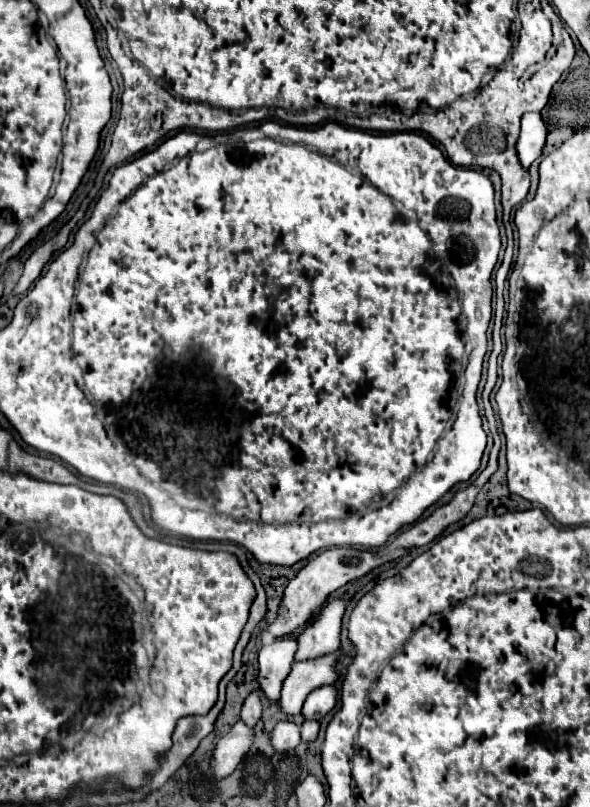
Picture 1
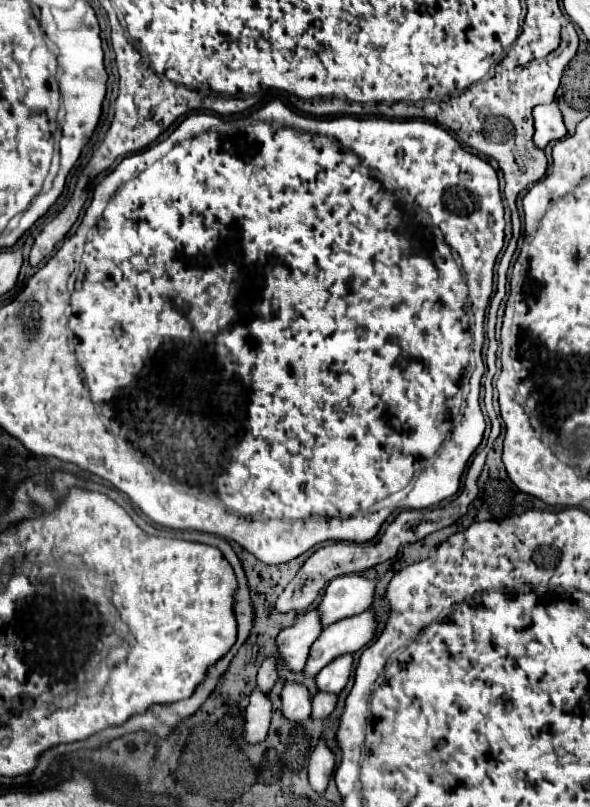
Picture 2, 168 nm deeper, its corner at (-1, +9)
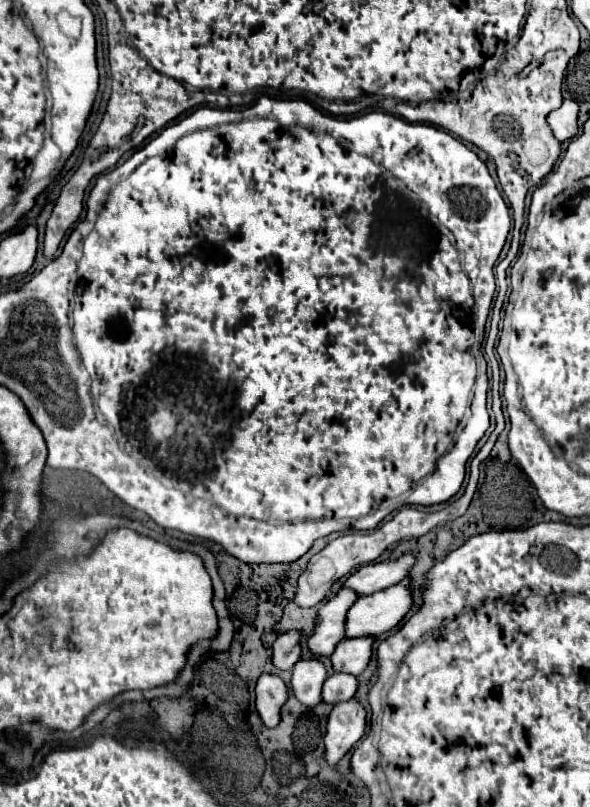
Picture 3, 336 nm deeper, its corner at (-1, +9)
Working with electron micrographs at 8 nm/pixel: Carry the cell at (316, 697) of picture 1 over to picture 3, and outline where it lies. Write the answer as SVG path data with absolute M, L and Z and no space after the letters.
M353 637L337 645L331 655L331 665L335 671L361 675L371 661L371 647L377 637Z

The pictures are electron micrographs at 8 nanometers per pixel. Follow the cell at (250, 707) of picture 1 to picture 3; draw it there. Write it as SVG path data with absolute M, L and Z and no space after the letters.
M291 629L277 637L273 643L273 665L277 669L293 669L293 665L301 659L301 631Z

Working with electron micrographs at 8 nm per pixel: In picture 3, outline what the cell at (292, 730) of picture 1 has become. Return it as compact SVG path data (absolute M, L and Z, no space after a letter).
M301 659L293 667L293 677L291 677L291 687L295 697L303 701L303 705L315 707L321 701L321 687L325 679L327 679L327 669L323 661Z

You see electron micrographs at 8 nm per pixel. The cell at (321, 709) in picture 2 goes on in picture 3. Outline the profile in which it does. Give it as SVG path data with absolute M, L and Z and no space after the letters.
M333 673L323 685L325 703L341 703L351 699L359 689L359 677L347 673Z

